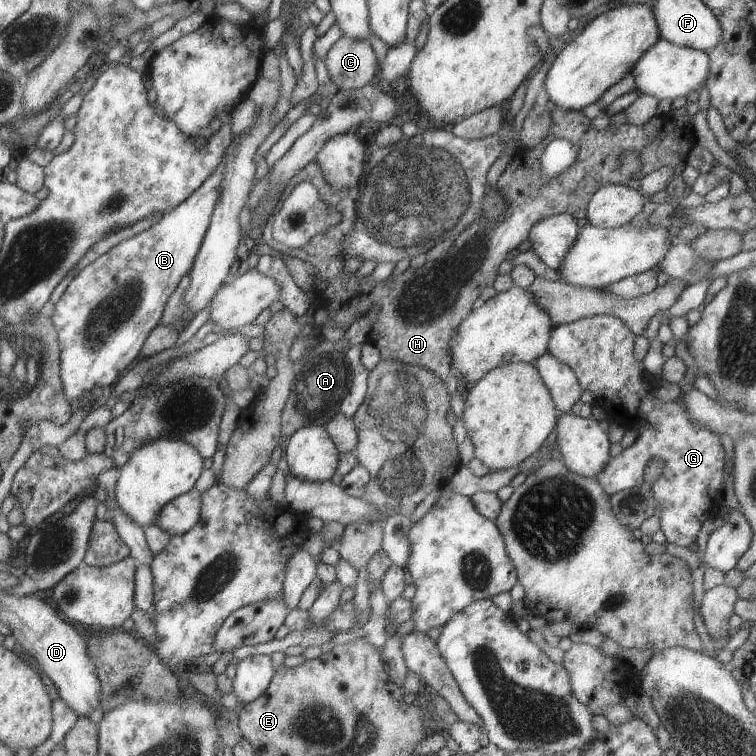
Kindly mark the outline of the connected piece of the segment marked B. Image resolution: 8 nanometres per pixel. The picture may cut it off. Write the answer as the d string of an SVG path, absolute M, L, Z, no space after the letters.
M246 96L233 107L229 114L231 115L230 130L233 138L231 138L231 144L227 146L225 154L221 156L217 168L211 172L211 176L207 176L207 179L203 180L203 184L184 202L175 206L170 212L163 213L159 222L155 222L147 230L131 238L122 240L91 264L87 264L85 268L79 270L69 281L59 300L55 302L55 310L50 321L56 329L60 351L61 385L67 402L74 405L75 400L82 399L81 394L90 391L93 386L109 390L139 360L139 350L143 348L143 342L149 336L149 332L159 324L159 318L161 318L171 292L175 292L181 276L189 274L189 270L193 268L193 260L199 251L210 222L211 212L219 197L221 168L225 164L225 158L235 148L235 140L239 140L239 136L247 128L251 128L251 124L255 124L255 120L257 120L257 108Z

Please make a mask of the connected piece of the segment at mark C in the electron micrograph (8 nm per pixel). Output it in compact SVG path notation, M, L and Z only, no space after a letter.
M342 35L327 50L324 61L330 80L341 91L362 88L374 82L377 77L376 57L367 39L355 40L355 38L347 38Z

